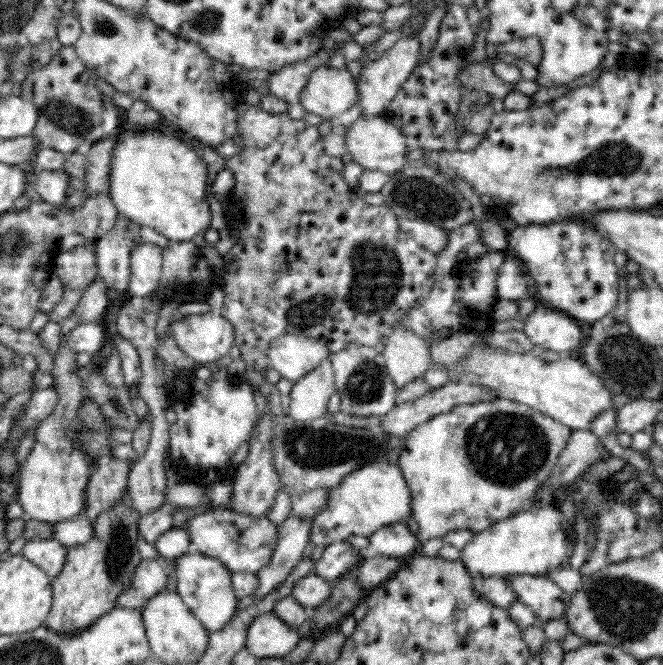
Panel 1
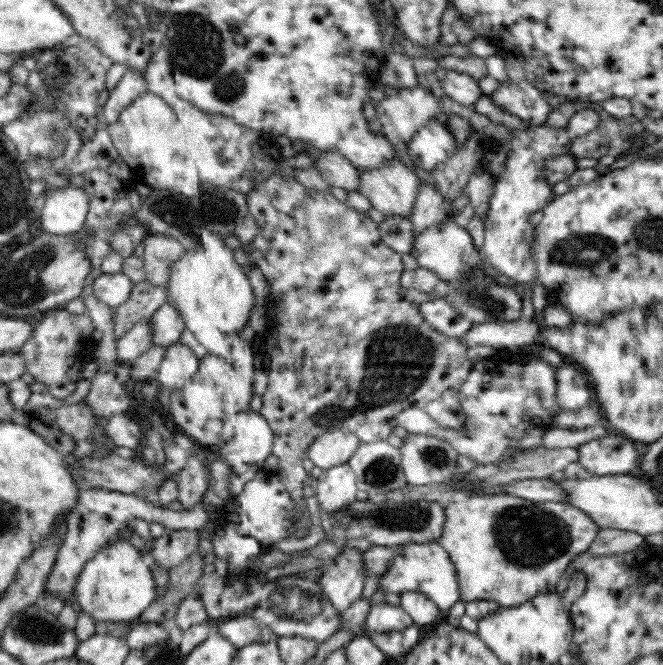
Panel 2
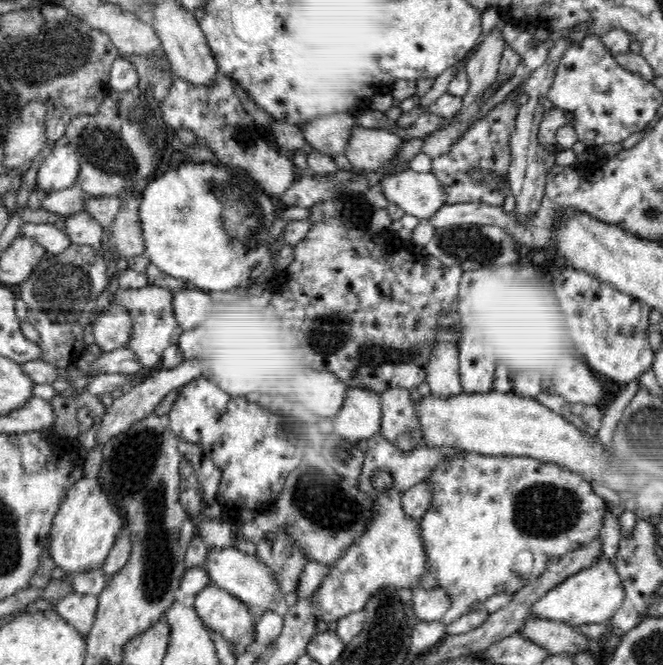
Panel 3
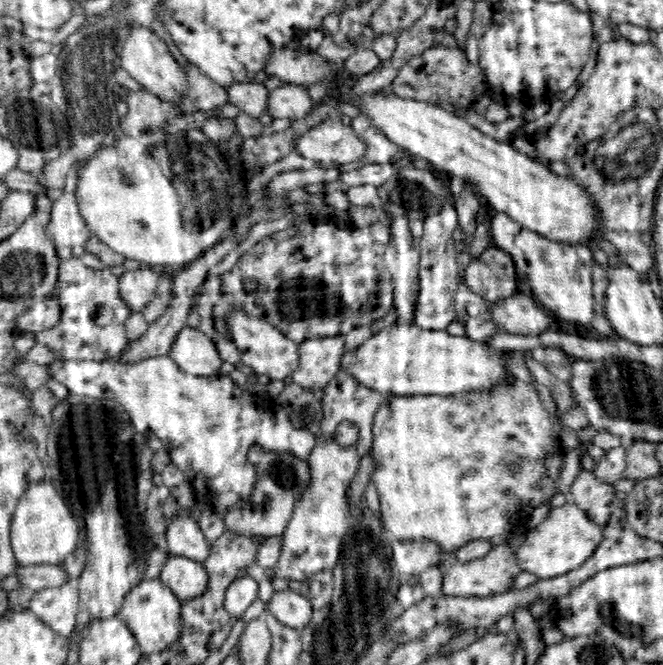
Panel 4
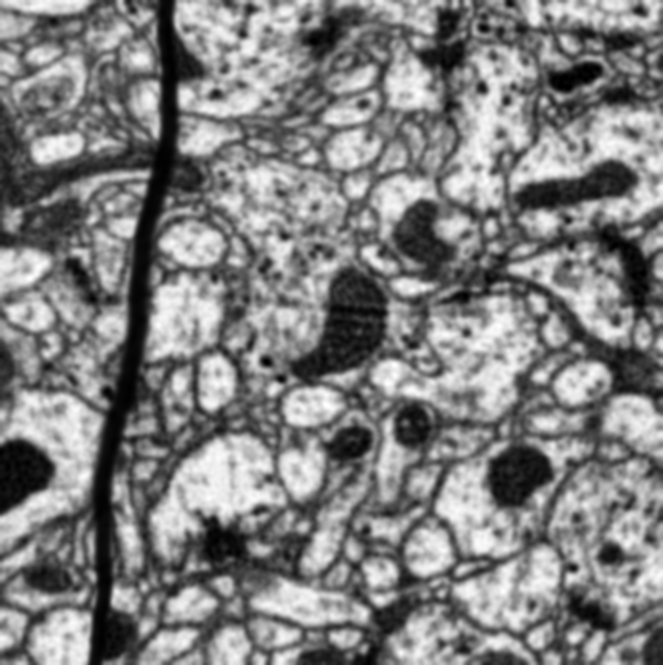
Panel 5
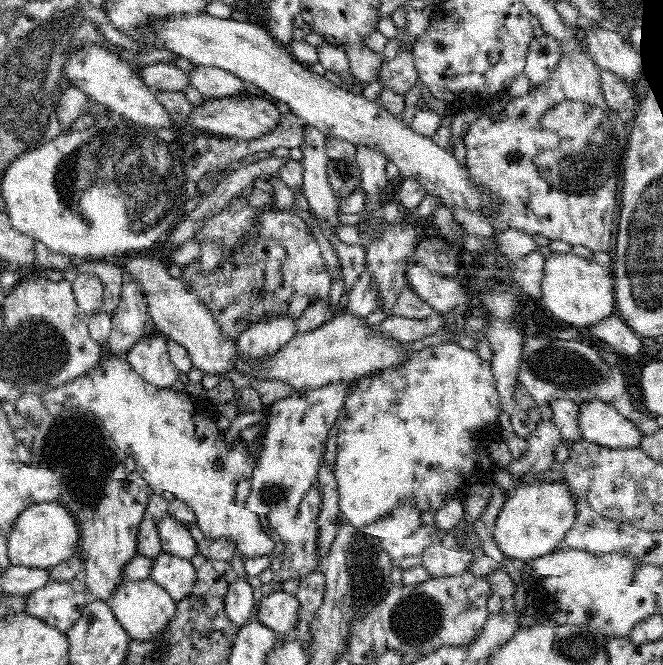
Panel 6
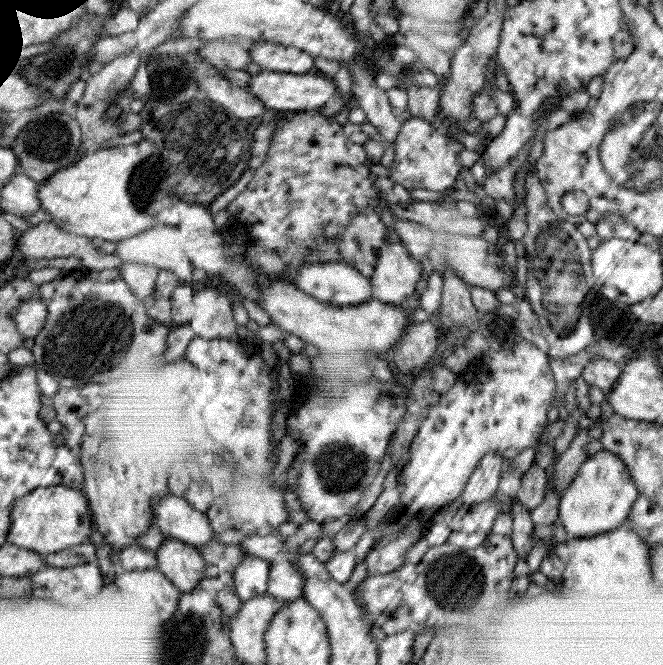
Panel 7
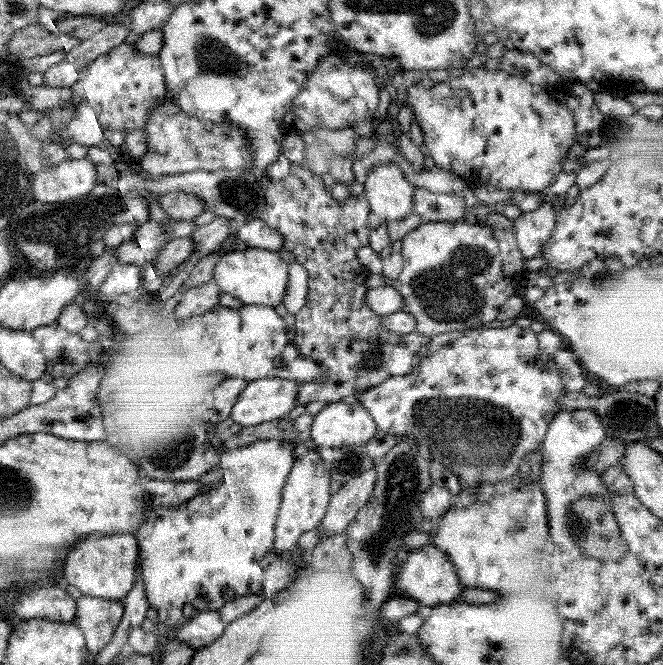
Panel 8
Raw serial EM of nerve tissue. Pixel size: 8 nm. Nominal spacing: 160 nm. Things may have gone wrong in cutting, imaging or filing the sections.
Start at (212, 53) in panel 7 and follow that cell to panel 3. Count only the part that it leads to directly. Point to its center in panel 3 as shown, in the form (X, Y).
(327, 138)

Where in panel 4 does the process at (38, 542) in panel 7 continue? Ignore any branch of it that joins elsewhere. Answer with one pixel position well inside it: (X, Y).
(45, 528)

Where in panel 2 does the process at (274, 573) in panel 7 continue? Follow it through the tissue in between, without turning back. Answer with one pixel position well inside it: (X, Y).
(363, 655)

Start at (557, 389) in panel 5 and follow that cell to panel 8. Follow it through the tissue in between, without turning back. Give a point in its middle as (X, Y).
(617, 576)

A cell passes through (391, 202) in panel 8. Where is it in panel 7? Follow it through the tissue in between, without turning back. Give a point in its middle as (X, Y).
(275, 58)

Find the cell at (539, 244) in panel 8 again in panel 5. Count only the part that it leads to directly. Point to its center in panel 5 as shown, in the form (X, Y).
(494, 92)

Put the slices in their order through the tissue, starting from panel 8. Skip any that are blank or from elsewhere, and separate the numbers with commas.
8, 5, 2, 1, 3, 4, 6, 7

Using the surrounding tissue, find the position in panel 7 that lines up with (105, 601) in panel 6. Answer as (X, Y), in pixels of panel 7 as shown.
(126, 592)

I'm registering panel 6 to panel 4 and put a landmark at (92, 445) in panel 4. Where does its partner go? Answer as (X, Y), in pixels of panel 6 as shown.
(75, 461)

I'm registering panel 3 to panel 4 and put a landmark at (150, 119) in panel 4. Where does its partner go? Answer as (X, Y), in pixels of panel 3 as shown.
(200, 133)

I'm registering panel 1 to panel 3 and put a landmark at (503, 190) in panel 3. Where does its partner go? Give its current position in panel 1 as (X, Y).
(444, 131)

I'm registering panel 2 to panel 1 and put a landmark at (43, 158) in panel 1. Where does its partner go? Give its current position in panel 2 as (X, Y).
(86, 254)

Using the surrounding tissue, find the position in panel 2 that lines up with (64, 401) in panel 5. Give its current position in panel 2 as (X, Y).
(44, 450)

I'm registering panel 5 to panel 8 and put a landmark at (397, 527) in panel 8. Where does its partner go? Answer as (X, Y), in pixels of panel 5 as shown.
(413, 507)

